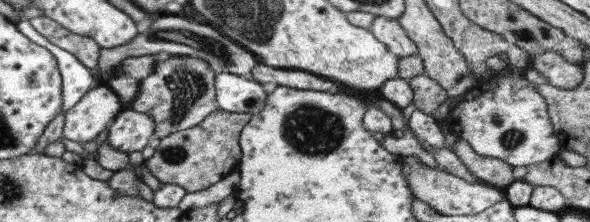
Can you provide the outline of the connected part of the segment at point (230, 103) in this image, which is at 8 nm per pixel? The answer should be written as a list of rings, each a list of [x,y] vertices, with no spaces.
[[[231,72],[217,73],[216,92],[220,109],[252,115],[260,114],[266,108],[269,95],[259,81],[244,79]]]

